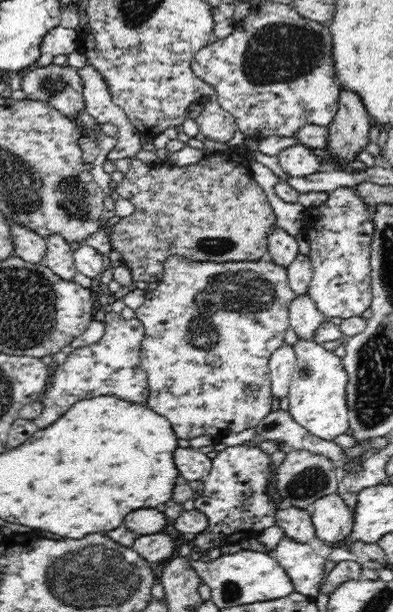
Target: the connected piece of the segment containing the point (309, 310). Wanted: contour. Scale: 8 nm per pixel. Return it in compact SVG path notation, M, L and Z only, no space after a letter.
M308 294L295 297L289 303L289 326L299 339L314 341L315 332L324 323L324 318Z

